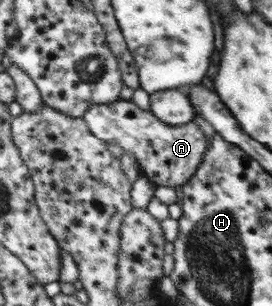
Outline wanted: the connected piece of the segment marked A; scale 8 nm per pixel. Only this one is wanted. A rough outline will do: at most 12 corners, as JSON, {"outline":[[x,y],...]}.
{"outline":[[119,100],[84,118],[158,186],[184,188],[212,140]]}

